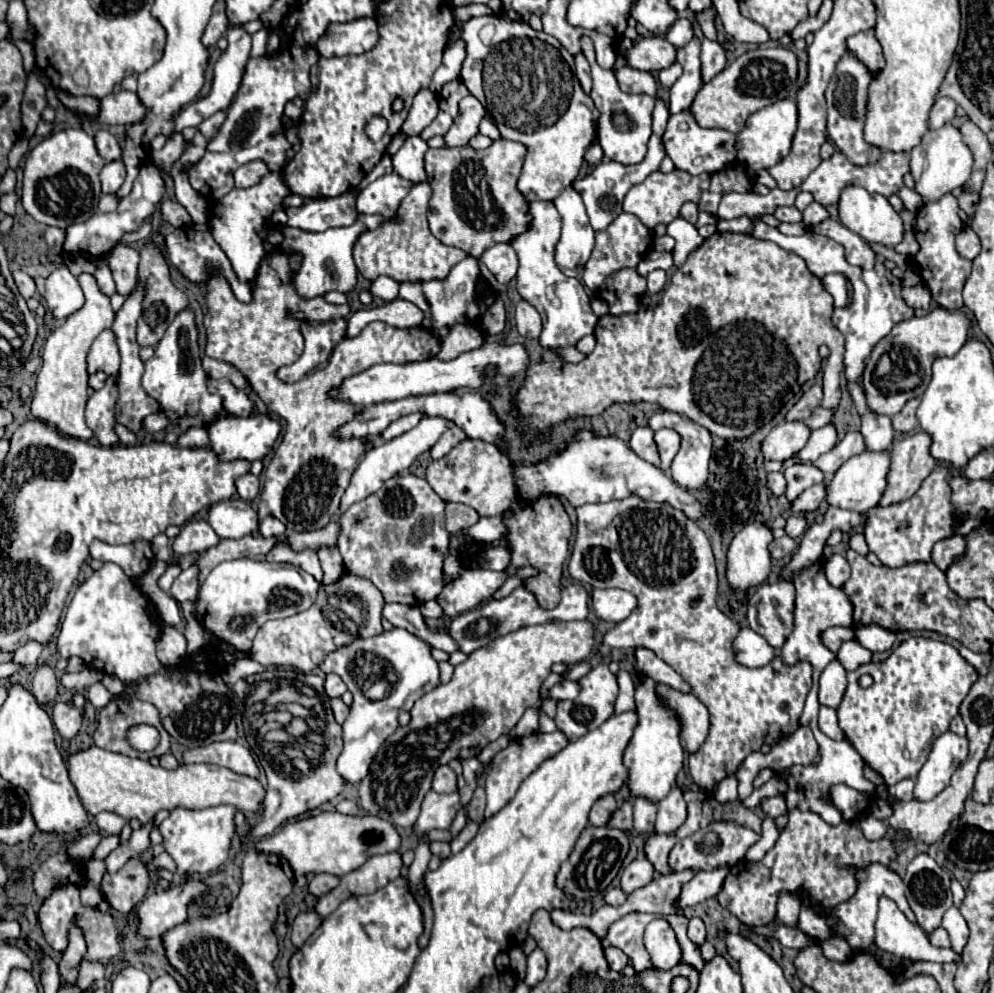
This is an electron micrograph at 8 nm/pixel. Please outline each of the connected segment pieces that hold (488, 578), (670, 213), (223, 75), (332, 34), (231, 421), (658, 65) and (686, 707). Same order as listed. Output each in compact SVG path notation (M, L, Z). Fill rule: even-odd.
M467 569L441 589L437 603L441 605L443 613L453 619L455 615L471 611L483 601L491 599L491 595L505 583L505 579L507 575L503 571Z
M675 169L675 171L665 175L665 173L657 171L655 175L649 175L641 185L631 187L631 191L625 197L625 211L637 215L639 219L643 219L643 225L653 229L659 223L671 223L679 215L679 209L683 203L687 203L687 201L699 203L699 197L707 187L709 187L709 175L707 173L689 175L685 171Z
M231 27L227 31L227 41L229 41L227 49L221 53L221 57L217 59L217 63L213 67L213 83L211 83L209 95L193 101L191 105L187 105L177 115L177 119L175 119L175 131L183 131L185 127L197 127L203 119L211 117L217 111L225 111L231 105L231 101L233 101L233 97L235 97L235 93L237 93L239 85L241 85L243 73L245 73L245 65L247 65L249 51L251 51L251 35L245 29L241 29L241 27Z
M373 17L355 19L351 23L333 23L325 37L315 45L321 57L343 57L361 55L377 45L377 21Z
M249 415L249 417L217 419L215 423L207 427L207 431L209 431L209 447L219 457L219 461L221 459L223 461L235 461L235 459L255 461L255 459L263 459L271 451L281 427L267 415Z
M661 35L641 37L637 39L631 49L619 51L619 55L625 57L627 65L639 71L661 71L665 67L671 67L675 63L675 47L667 43Z
M657 685L655 687L657 699L665 703L673 717L681 725L681 741L683 747L689 753L697 753L697 749L703 745L707 739L707 727L709 727L709 715L703 703L695 699L691 693L681 693L669 685Z

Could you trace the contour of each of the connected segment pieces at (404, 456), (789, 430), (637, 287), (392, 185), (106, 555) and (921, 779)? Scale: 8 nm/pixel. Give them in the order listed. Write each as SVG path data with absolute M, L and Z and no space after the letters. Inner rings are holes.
M423 417L423 419L419 421L419 425L415 425L411 431L407 431L407 433L403 433L403 435L391 439L391 441L385 441L385 443L381 443L381 445L377 445L377 447L367 449L367 451L359 457L359 463L357 463L357 469L353 471L353 475L351 475L349 487L345 489L345 493L343 493L343 497L341 497L339 513L345 513L353 503L357 503L357 501L365 499L367 495L379 491L379 487L381 487L387 479L391 479L393 475L397 475L399 471L405 471L405 469L415 461L417 455L425 453L427 449L431 449L431 447L439 441L439 437L441 437L441 435L445 433L445 429L447 429L447 423L449 423L449 421L443 419L443 417Z
M801 421L775 425L765 441L761 443L761 453L765 461L787 461L797 451L801 451L809 439L809 427Z
M617 271L607 279L605 291L597 291L597 297L609 303L611 315L623 315L623 313L635 313L639 311L639 297L645 293L645 279L631 271Z
M391 173L387 177L379 177L369 187L365 187L357 197L357 211L371 213L381 217L393 217L397 213L399 203L405 199L413 183L407 179L399 179L399 175Z
M95 539L89 547L89 555L99 561L117 563L127 577L141 577L153 563L153 551L149 541L135 541L127 545L109 545Z
M951 731L939 735L931 745L927 761L923 763L921 771L915 777L913 797L919 801L929 801L935 795L939 795L939 791L947 787L955 767L965 757L967 757L967 739L965 737L959 737Z

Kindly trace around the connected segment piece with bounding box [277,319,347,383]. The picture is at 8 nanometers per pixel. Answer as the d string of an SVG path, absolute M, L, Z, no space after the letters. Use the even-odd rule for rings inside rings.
M343 319L315 323L303 321L301 335L305 339L305 349L301 357L293 365L281 367L277 371L277 377L285 383L295 383L313 369L323 367L329 361L331 351L337 347L337 343L347 337L347 323Z

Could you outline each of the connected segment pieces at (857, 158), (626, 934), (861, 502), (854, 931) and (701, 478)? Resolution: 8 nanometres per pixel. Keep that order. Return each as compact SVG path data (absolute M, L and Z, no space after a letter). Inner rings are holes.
M849 51L841 57L837 63L837 69L829 81L829 87L825 91L827 97L827 109L829 109L829 119L827 119L827 133L829 139L837 145L837 149L857 167L871 165L879 159L881 149L867 143L863 139L863 125L865 125L865 115L867 115L867 93L869 93L869 83L871 83L871 73L855 55Z
M629 913L629 915L617 919L607 929L607 935L603 937L603 947L613 945L613 947L621 949L629 957L629 961L637 973L651 967L649 955L643 945L643 929L651 919L655 919L655 915Z
M863 451L861 455L855 455L849 461L845 461L835 471L831 481L825 485L827 503L833 505L833 507L851 509L851 511L857 511L857 513L865 515L871 507L875 507L879 503L879 495L883 495L883 487L887 485L887 481L885 481L885 477L887 477L887 463L889 463L887 451L881 451L881 453Z
M869 863L867 867L851 867L851 871L857 879L855 895L849 901L839 903L837 907L833 907L829 911L829 915L837 919L837 923L833 925L835 933L839 937L843 937L851 945L851 949L867 949L873 943L873 923L875 923L875 915L877 915L877 901L881 895L887 895L889 899L893 899L897 903L897 907L907 915L907 919L915 921L915 915L903 893L903 879L895 871L891 871L889 867L885 867L881 863Z
M663 411L663 413L655 413L649 419L649 427L651 429L663 429L669 427L673 431L679 433L681 437L681 447L671 463L671 477L675 483L679 483L681 487L687 489L695 489L695 487L703 487L703 483L707 483L707 475L709 475L709 457L711 457L711 433L697 425L695 421L671 413L671 411Z

